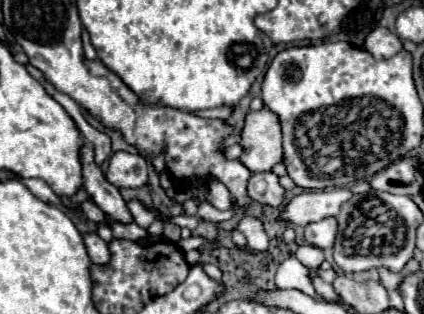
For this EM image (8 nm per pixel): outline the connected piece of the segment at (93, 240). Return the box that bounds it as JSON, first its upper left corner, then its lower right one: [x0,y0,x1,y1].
[84,233,110,265]

